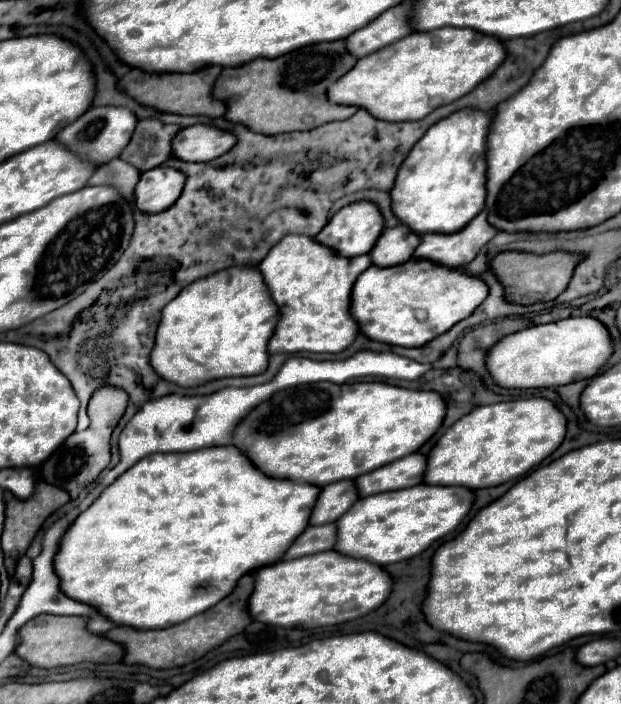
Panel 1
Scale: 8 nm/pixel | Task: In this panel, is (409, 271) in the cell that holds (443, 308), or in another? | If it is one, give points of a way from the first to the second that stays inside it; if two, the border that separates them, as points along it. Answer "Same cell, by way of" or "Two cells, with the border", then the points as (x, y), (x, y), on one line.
Same cell, by way of (422, 289)

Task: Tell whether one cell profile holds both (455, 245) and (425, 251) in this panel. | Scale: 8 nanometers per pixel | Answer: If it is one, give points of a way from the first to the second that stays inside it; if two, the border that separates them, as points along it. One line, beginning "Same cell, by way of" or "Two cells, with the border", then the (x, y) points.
Same cell, by way of (440, 243)

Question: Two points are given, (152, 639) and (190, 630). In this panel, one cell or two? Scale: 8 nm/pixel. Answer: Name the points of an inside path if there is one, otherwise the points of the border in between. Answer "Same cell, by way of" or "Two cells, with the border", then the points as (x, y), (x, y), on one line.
Same cell, by way of (169, 636)

